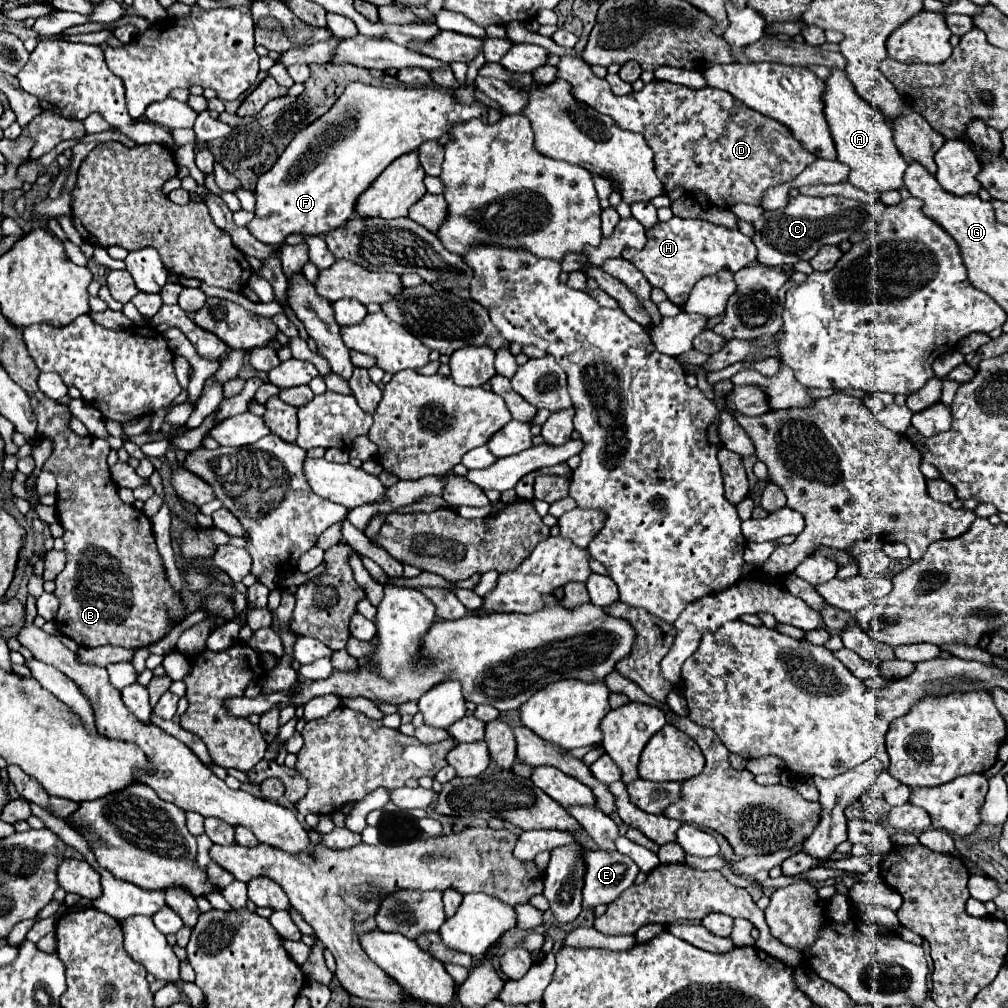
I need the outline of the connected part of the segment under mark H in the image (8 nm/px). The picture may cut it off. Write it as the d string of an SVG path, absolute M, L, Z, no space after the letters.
M674 216L670 222L658 222L650 228L646 238L648 242L642 250L626 250L624 258L630 260L652 286L662 288L668 300L676 306L682 306L688 300L690 290L700 278L720 270L738 272L756 260L756 246L748 236L706 220L684 220Z

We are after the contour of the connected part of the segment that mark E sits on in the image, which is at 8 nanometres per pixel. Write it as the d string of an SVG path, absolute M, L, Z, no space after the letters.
M584 850L584 910L594 910L598 904L612 904L624 890L634 886L640 872L636 862L620 852Z

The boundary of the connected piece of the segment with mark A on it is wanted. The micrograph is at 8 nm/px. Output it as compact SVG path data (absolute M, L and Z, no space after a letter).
M830 68L830 72L830 78L824 80L824 114L838 150L838 160L852 168L848 180L854 186L876 194L900 190L904 186L902 176L906 170L906 160L892 140L892 130L888 128L886 118L872 104L866 104L858 92L854 92L854 86L850 84L844 70Z

